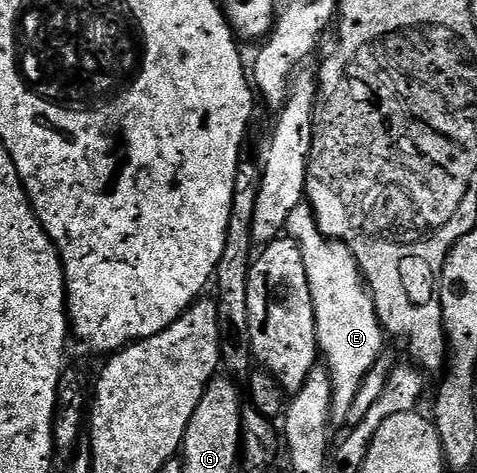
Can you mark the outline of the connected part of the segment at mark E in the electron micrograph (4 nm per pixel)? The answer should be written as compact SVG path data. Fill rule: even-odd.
M303 202L296 206L296 210L292 210L292 214L288 214L285 231L298 243L300 254L303 255L304 270L307 271L308 286L311 288L318 351L331 382L329 427L342 430L347 427L348 410L360 390L361 382L384 352L384 329L352 250L348 250L348 246L341 240L323 236L309 204Z

